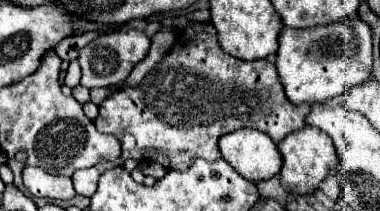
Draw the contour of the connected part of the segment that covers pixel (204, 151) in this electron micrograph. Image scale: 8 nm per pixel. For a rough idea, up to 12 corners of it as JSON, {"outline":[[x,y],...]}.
{"outline":[[184,29],[94,125],[122,155],[72,175],[80,195],[126,159],[186,171],[218,137],[274,143],[306,125],[266,59]]}

